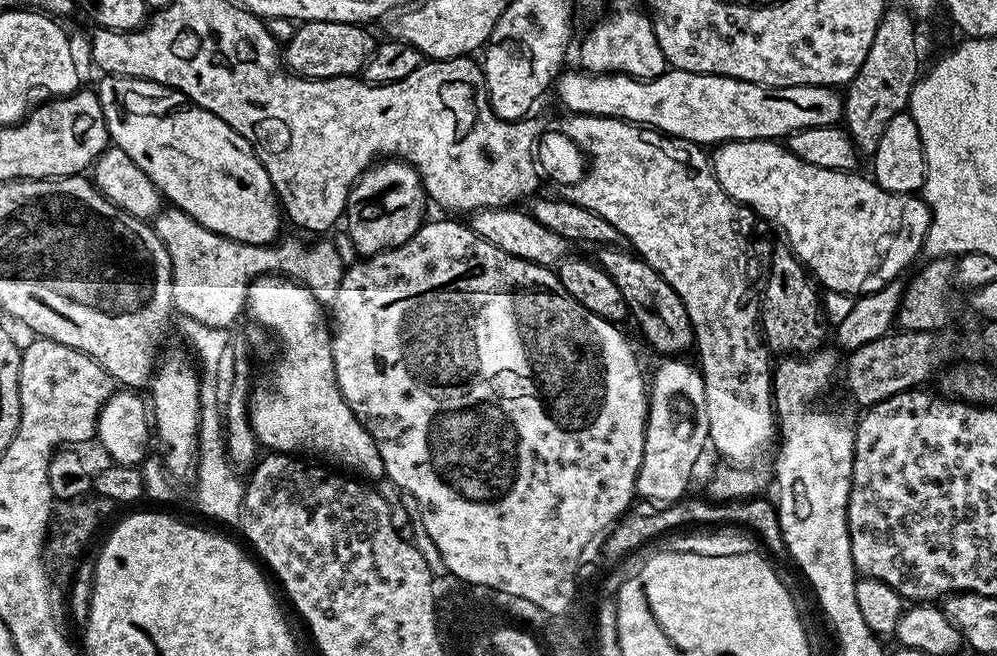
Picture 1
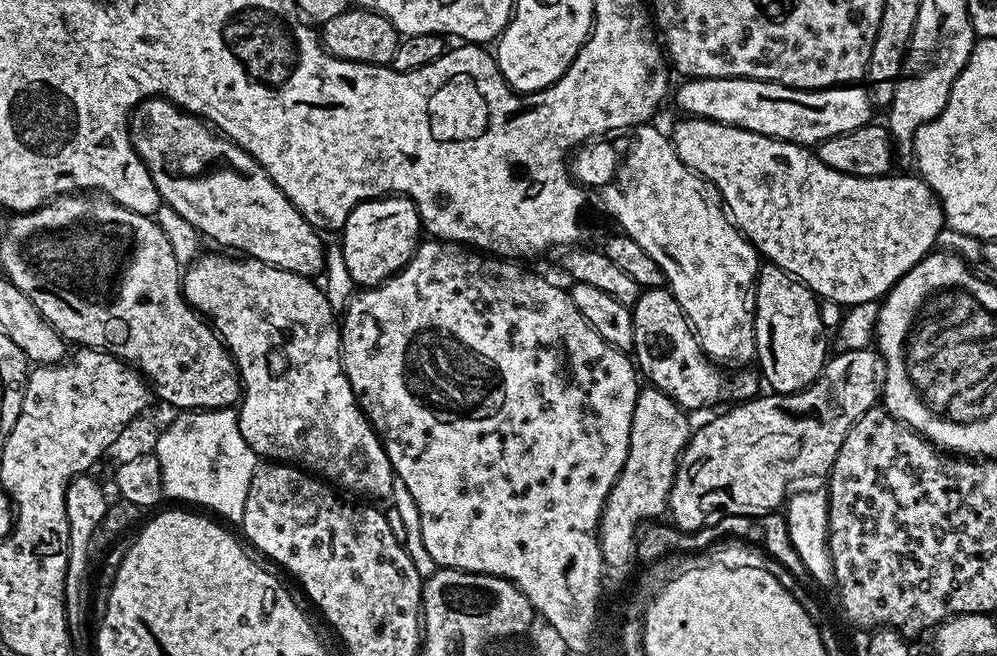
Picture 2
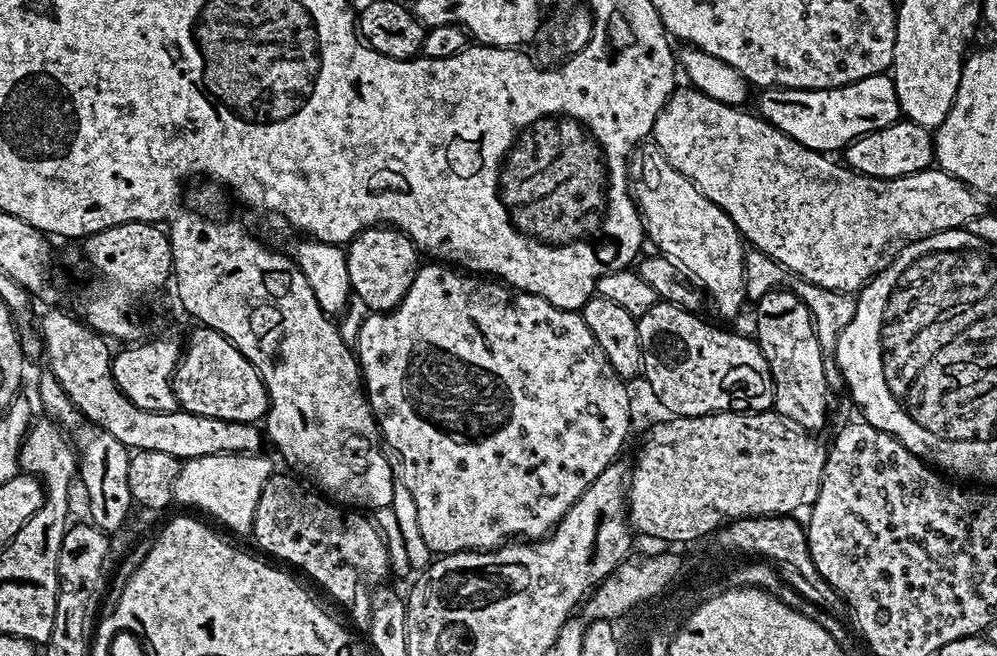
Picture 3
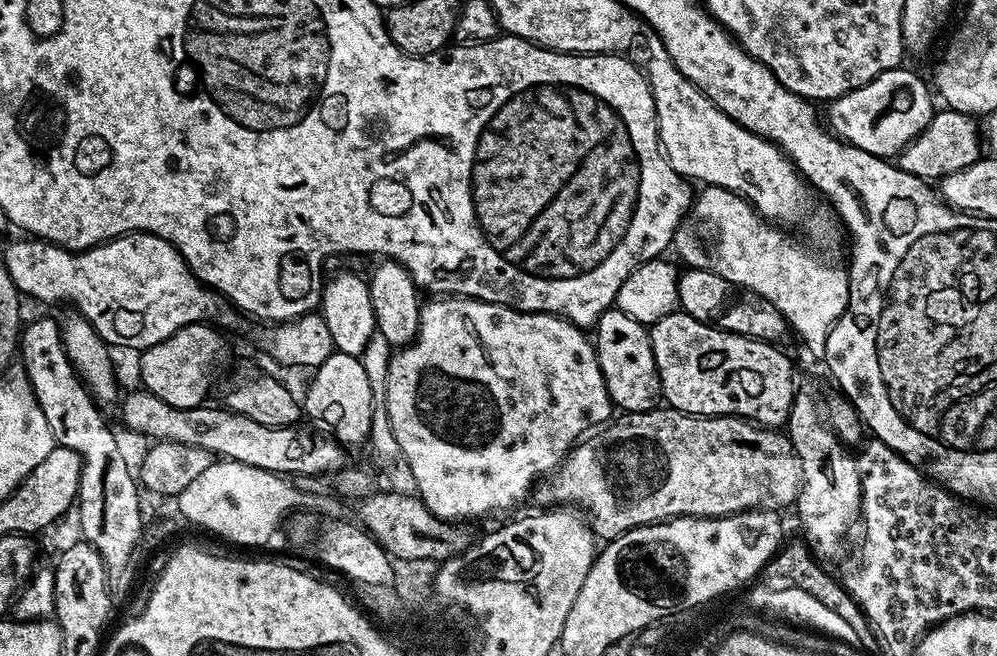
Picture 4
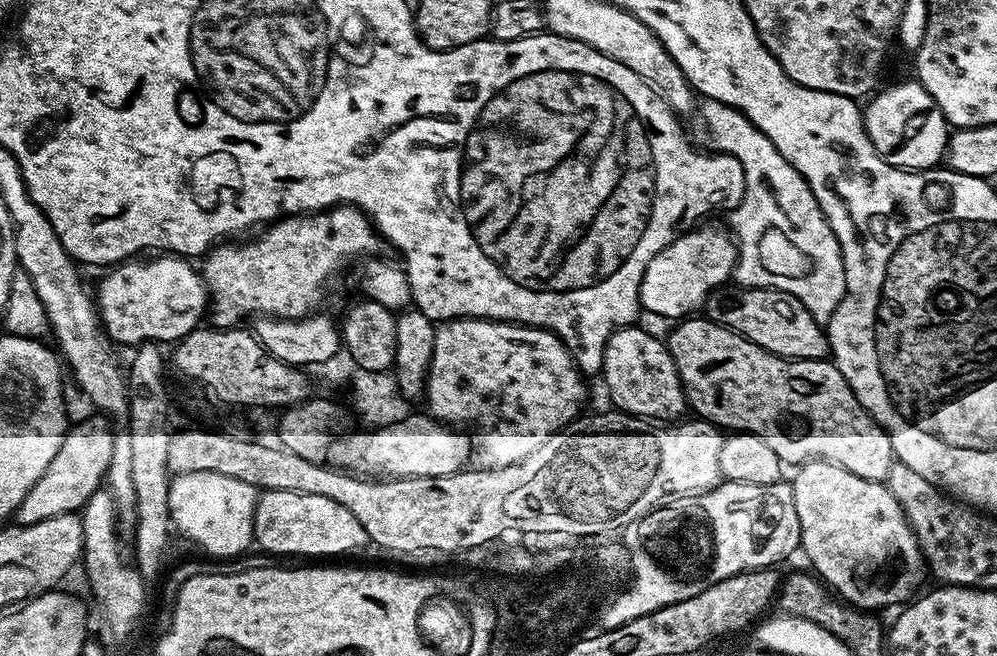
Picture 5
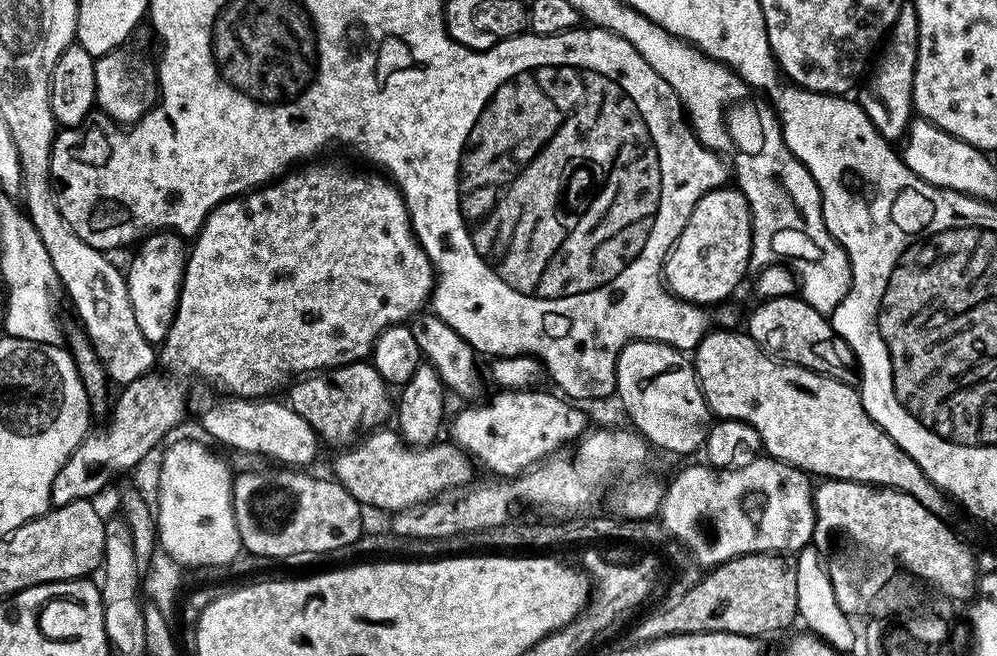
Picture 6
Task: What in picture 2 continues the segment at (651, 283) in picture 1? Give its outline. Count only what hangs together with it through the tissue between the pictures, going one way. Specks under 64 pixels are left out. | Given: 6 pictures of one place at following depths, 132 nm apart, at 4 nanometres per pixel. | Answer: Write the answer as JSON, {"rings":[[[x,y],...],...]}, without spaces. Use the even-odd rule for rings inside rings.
{"rings":[[[667,287],[641,291],[632,308],[634,342],[632,348],[639,371],[648,375],[647,383],[671,396],[680,409],[704,408],[716,404],[724,392],[724,376],[700,347],[688,317]]]}

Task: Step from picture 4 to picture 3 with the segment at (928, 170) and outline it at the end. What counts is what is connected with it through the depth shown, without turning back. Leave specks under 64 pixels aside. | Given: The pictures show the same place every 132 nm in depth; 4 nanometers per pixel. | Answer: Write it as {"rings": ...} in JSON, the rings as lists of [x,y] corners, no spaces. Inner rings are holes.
{"rings":[[[901,118],[882,130],[862,134],[858,139],[850,141],[842,150],[842,160],[853,172],[860,172],[863,176],[873,176],[879,180],[902,178],[933,167],[934,136],[929,129]]]}

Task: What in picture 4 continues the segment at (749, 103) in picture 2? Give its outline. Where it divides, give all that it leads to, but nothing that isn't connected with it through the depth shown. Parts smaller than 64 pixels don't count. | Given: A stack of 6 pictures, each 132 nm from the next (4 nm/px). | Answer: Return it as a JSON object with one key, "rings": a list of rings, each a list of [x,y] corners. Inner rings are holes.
{"rings":[[[907,66],[886,70],[866,86],[858,86],[831,101],[827,105],[827,127],[847,144],[866,150],[866,154],[881,158],[899,157],[900,151],[932,121],[933,93],[925,84]]]}

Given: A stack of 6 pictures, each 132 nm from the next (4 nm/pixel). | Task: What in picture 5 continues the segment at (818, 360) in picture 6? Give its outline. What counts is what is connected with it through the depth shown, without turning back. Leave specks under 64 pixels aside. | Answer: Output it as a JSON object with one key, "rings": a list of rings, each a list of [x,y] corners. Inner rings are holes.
{"rings":[[[736,286],[733,289],[733,292],[725,291],[721,300],[719,291],[708,295],[702,305],[703,315],[707,319],[719,321],[725,328],[731,328],[762,350],[782,356],[785,360],[823,360],[829,355],[827,331],[817,317],[811,316],[802,307],[800,301],[774,288]]]}

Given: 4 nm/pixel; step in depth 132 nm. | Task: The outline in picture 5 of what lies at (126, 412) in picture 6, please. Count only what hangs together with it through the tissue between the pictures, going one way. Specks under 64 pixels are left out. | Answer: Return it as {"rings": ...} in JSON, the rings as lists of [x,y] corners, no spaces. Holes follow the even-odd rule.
{"rings":[[[92,414],[89,420],[81,424],[73,423],[64,434],[62,446],[58,446],[58,454],[50,461],[50,466],[30,486],[30,494],[22,498],[18,510],[14,513],[17,525],[42,522],[46,518],[61,516],[67,512],[79,513],[84,503],[101,491],[105,476],[110,466],[114,428],[111,428],[109,417],[103,414]]]}

